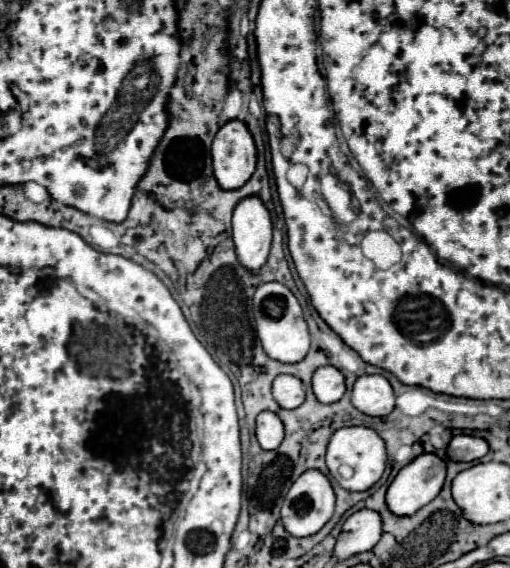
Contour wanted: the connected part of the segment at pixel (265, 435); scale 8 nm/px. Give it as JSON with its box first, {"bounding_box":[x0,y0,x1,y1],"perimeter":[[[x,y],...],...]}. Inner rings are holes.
{"bounding_box":[256,411,284,449],"perimeter":[[[262,411],[256,417],[256,439],[262,449],[278,449],[278,445],[284,439],[284,425],[280,417],[272,411]]]}

